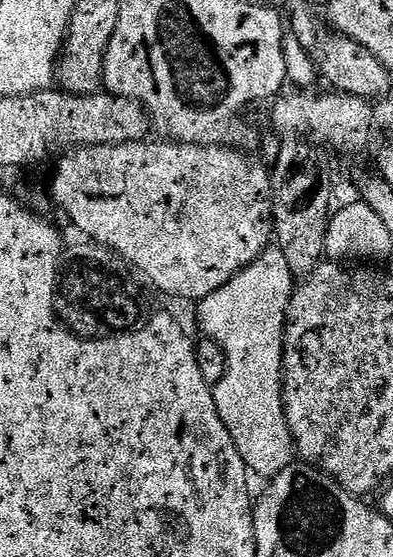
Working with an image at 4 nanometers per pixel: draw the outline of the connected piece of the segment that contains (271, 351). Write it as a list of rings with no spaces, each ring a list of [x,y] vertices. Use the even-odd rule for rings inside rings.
[[[266,249],[261,252],[253,263],[248,263],[238,275],[233,275],[229,281],[223,284],[219,289],[215,289],[215,293],[211,293],[205,299],[200,300],[196,304],[197,307],[197,323],[201,326],[201,331],[206,340],[213,340],[221,347],[222,353],[225,355],[225,375],[218,383],[212,384],[213,404],[219,413],[219,417],[223,421],[223,425],[227,429],[227,433],[231,433],[233,444],[237,446],[238,453],[243,457],[246,468],[250,472],[253,471],[257,475],[266,475],[272,477],[278,475],[284,467],[290,466],[295,459],[295,448],[293,446],[293,437],[289,433],[289,427],[285,424],[285,410],[283,408],[283,358],[285,356],[285,313],[289,307],[289,297],[295,287],[295,276],[289,271],[288,263],[284,259],[281,250]]]

